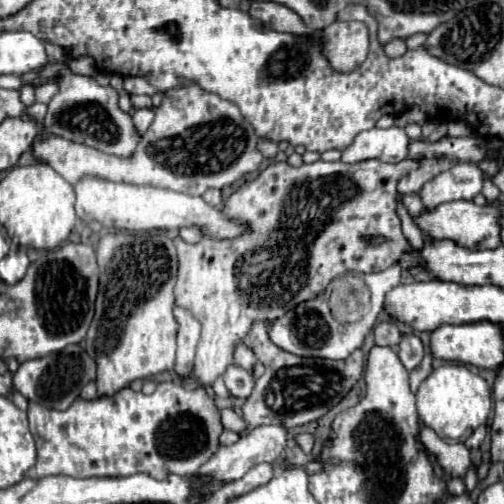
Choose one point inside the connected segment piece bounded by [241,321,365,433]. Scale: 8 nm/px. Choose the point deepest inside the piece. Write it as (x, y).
(293, 391)

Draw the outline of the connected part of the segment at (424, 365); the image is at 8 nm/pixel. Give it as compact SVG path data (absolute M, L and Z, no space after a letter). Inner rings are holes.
M427 353L425 359L421 361L421 365L415 367L415 369L409 373L409 385L411 385L411 391L413 391L413 393L417 393L421 381L431 373L431 361L433 361L433 357L431 357L431 353Z

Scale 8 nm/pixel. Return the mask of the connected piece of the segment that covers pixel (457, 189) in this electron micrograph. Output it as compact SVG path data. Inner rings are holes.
M457 163L455 167L439 173L423 185L421 201L427 209L441 205L443 201L473 199L481 193L483 171L475 163Z

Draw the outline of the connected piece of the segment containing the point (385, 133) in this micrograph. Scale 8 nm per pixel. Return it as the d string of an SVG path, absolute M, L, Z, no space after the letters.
M389 127L389 129L369 129L355 137L353 145L343 151L343 163L357 163L363 159L379 159L379 161L401 161L409 155L409 143L405 129Z

